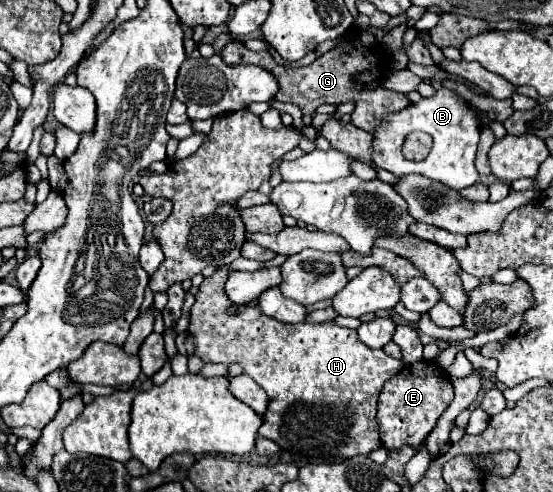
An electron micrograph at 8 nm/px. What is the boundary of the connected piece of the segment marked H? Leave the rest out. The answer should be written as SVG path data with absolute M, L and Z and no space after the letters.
M222 266L210 278L206 278L196 294L196 302L190 310L190 328L188 332L196 340L196 356L204 362L222 362L226 366L238 362L244 372L264 388L270 398L268 410L264 414L264 424L260 426L260 436L274 440L280 448L294 454L306 456L338 456L352 458L358 454L368 454L380 448L378 424L376 424L376 404L378 394L398 370L402 362L384 354L384 350L372 350L358 340L356 330L340 328L334 322L326 324L282 324L258 310L258 306L238 306L238 314L228 314L234 302L226 296L224 284L232 268Z

